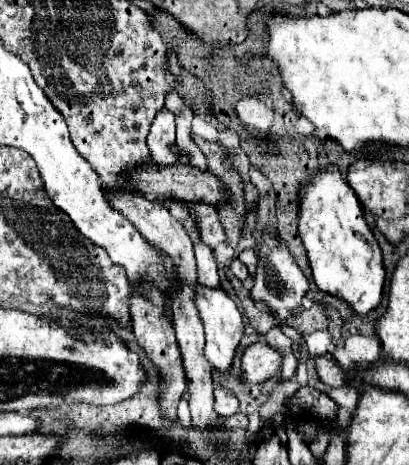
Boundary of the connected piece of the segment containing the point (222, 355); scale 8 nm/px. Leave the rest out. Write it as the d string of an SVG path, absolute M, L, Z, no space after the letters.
M196 281L194 285L194 305L198 309L200 321L204 325L206 333L206 345L204 345L204 357L210 361L210 365L218 371L228 371L232 367L234 351L240 343L240 337L244 333L242 315L236 309L236 303L220 289L220 287L206 287Z

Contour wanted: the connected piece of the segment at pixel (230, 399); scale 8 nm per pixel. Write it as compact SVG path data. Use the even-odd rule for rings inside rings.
M216 385L214 397L216 397L216 401L214 401L216 413L220 413L220 415L224 415L224 417L238 413L238 399L236 399L228 389Z

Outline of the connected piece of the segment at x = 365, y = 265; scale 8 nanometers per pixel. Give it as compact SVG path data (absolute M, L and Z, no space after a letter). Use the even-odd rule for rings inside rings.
M328 167L326 171L320 171L312 177L312 183L306 183L300 191L300 223L298 223L300 239L308 251L310 267L314 273L314 283L318 289L322 289L328 295L334 295L342 301L346 301L354 313L366 315L372 309L380 307L382 303L382 291L384 291L384 279L386 279L386 269L382 261L382 251L380 245L366 225L364 219L364 209L352 191L352 187L340 177L338 167Z

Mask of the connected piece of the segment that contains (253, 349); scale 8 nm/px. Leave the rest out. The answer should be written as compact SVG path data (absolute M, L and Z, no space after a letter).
M254 343L254 345L246 347L246 351L242 355L240 381L248 383L248 385L264 383L264 381L272 379L280 371L280 367L282 367L282 357L274 347Z

